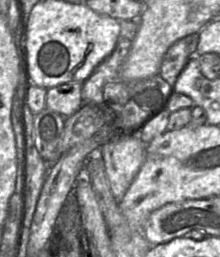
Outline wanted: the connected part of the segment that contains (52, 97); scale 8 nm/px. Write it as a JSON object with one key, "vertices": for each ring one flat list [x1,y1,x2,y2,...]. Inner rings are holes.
{"vertices":[[69,82,50,89,46,93,46,107,70,117,83,105,82,82]]}

